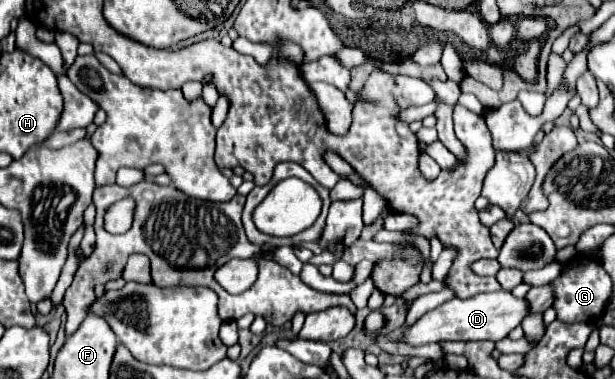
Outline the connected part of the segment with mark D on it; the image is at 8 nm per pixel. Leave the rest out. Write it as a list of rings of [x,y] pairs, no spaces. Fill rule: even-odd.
[[[510,291],[482,293],[472,299],[452,299],[442,303],[440,307],[424,313],[412,325],[402,331],[400,341],[410,347],[420,347],[426,343],[442,343],[442,341],[502,341],[508,333],[522,323],[526,315],[526,301],[516,299]]]

